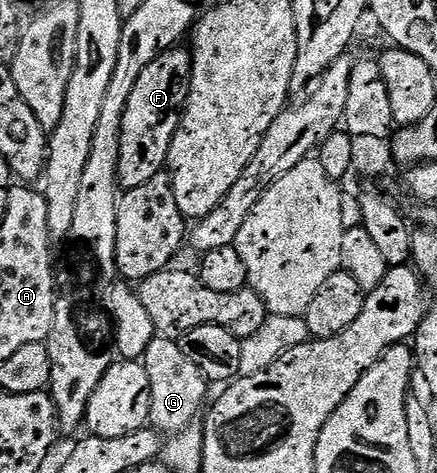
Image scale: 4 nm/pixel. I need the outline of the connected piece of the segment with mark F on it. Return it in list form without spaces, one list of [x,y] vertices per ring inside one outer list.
[[[184,47],[169,48],[135,82],[127,110],[123,110],[123,126],[119,142],[119,184],[122,189],[143,186],[143,182],[166,171],[175,130],[181,126],[181,116],[189,97],[193,77],[193,57]]]

